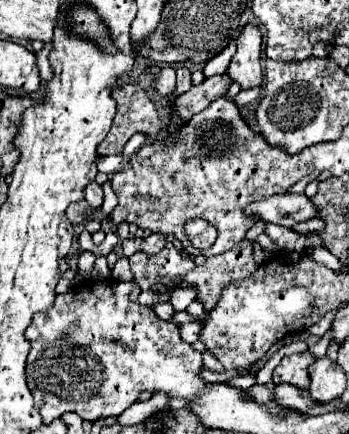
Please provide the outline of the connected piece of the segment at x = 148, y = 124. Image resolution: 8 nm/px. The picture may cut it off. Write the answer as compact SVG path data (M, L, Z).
M125 83L113 89L113 99L117 103L117 115L113 119L111 131L99 147L99 155L121 155L129 137L137 131L147 133L151 139L161 129L159 113L145 89L135 83Z

